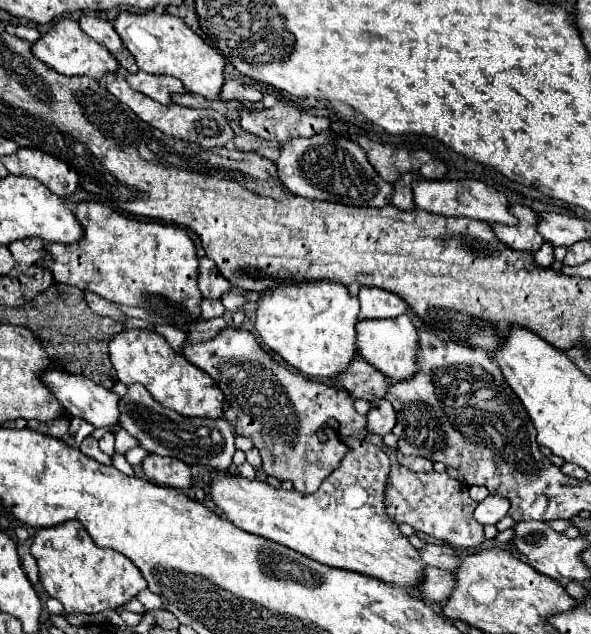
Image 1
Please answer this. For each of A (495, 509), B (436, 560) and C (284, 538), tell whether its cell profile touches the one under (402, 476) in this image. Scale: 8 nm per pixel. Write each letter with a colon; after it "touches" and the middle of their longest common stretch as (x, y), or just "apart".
A: touches (475, 518)
B: touches (451, 545)
C: touches (384, 491)

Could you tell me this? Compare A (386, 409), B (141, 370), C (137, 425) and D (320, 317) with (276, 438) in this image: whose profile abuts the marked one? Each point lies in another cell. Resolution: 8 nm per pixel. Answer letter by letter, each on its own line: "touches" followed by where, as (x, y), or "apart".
A: touches (369, 430)
B: touches (211, 377)
C: touches (230, 424)
D: touches (305, 375)

